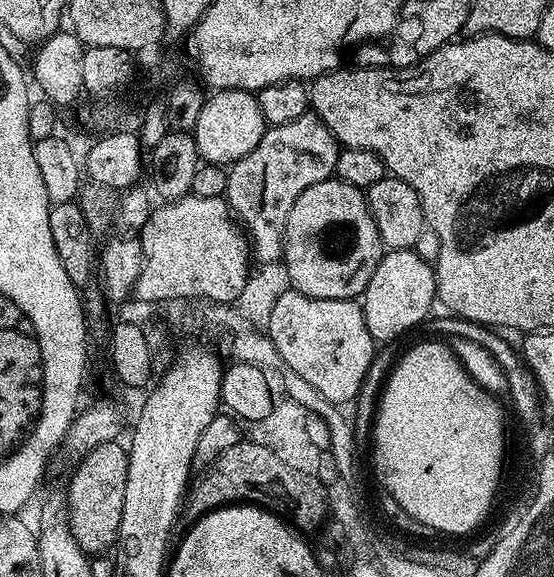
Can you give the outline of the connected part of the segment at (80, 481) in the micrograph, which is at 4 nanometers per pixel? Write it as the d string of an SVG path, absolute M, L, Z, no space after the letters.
M123 442L98 445L90 454L79 460L72 481L66 485L68 494L69 527L78 545L95 557L107 552L120 536L122 501L126 497L128 452Z

